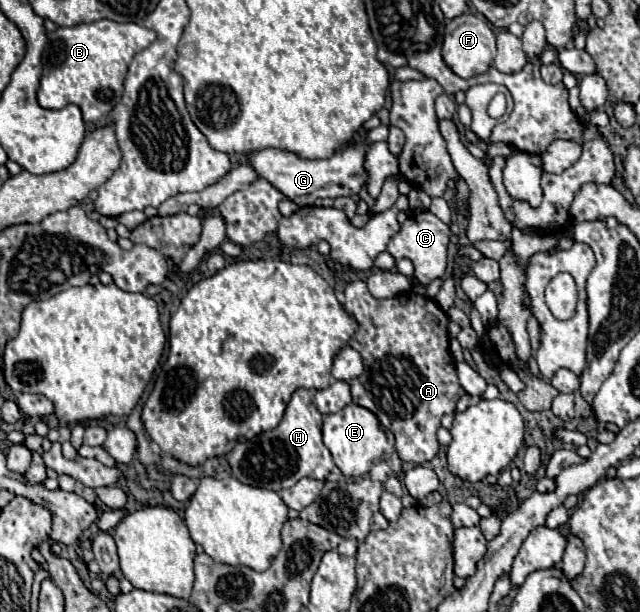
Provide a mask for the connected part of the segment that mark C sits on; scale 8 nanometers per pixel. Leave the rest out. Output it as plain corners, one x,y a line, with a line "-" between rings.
419,212
411,214
401,232
391,238
387,252
393,254
395,260
409,258
415,264
415,278
423,284
429,284
435,278
443,278
445,268
447,268
447,244
449,244
449,226
443,224
437,216
431,212

